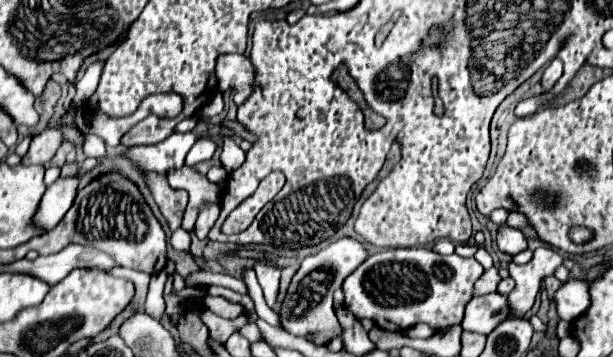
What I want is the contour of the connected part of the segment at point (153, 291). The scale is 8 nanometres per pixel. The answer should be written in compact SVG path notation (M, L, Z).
M164 271L152 275L145 301L145 312L158 321L161 320L165 313L163 290L167 279L168 274Z

